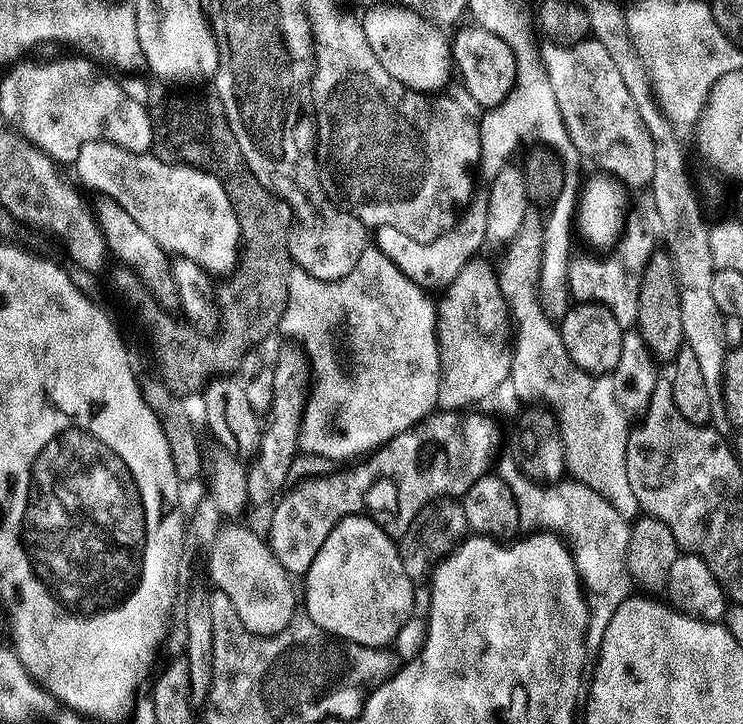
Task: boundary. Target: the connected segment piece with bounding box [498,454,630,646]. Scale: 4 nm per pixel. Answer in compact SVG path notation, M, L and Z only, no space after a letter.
M504 454L501 458L498 475L512 487L521 525L528 530L553 533L567 545L588 601L586 640L589 645L599 645L602 634L606 634L606 626L610 626L610 618L614 618L614 610L618 610L630 595L630 577L624 561L629 521L618 515L597 492L574 479L561 478L543 484L522 478L520 467L511 455Z

